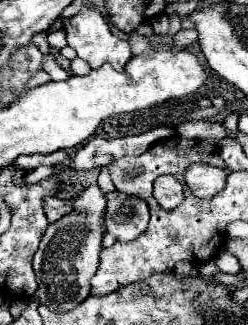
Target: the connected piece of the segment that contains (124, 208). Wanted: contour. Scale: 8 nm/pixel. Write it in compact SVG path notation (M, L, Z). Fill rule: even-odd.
M118 190L108 192L104 196L108 200L106 216L104 216L106 232L116 236L120 242L130 242L130 240L138 238L146 230L146 226L148 226L148 204L142 198L138 198L138 196L128 196L128 194L122 194Z

